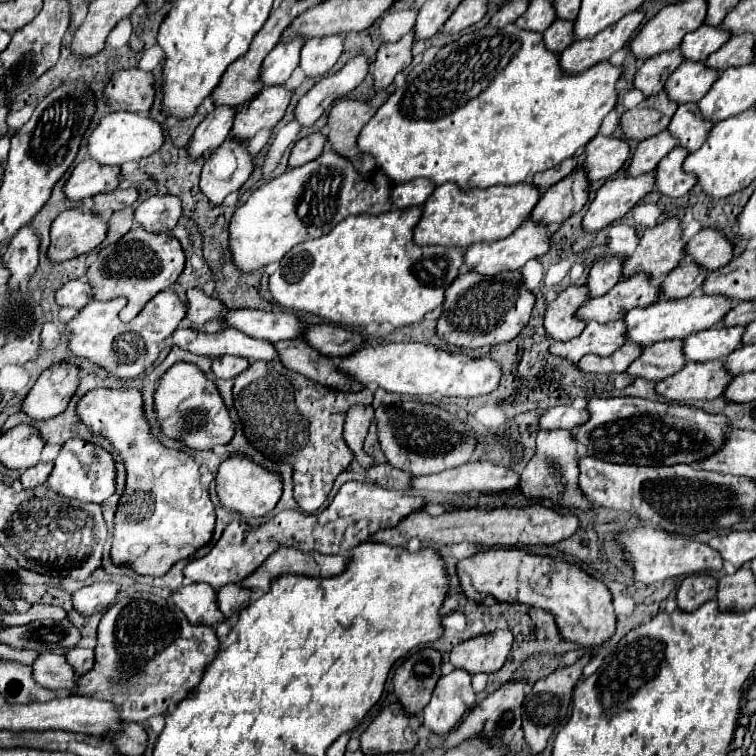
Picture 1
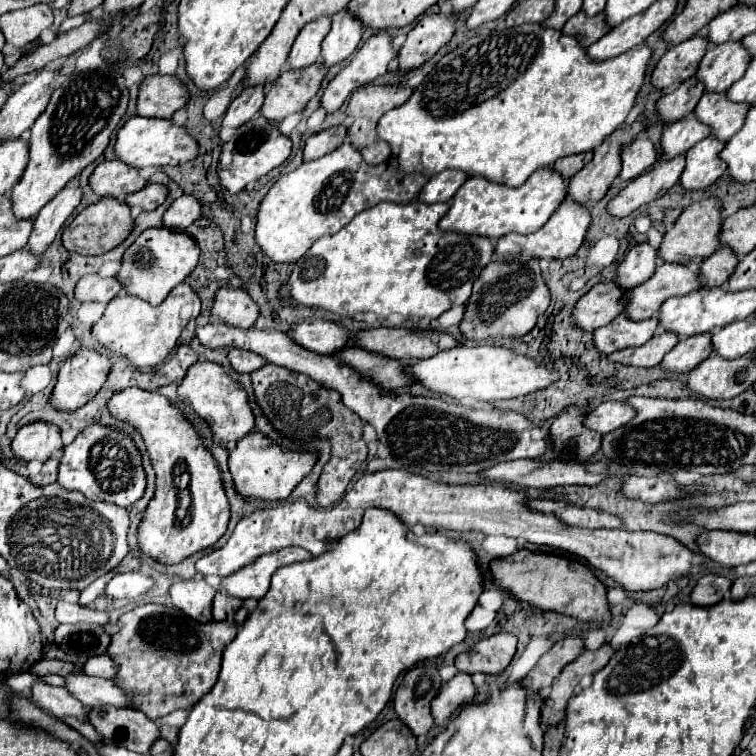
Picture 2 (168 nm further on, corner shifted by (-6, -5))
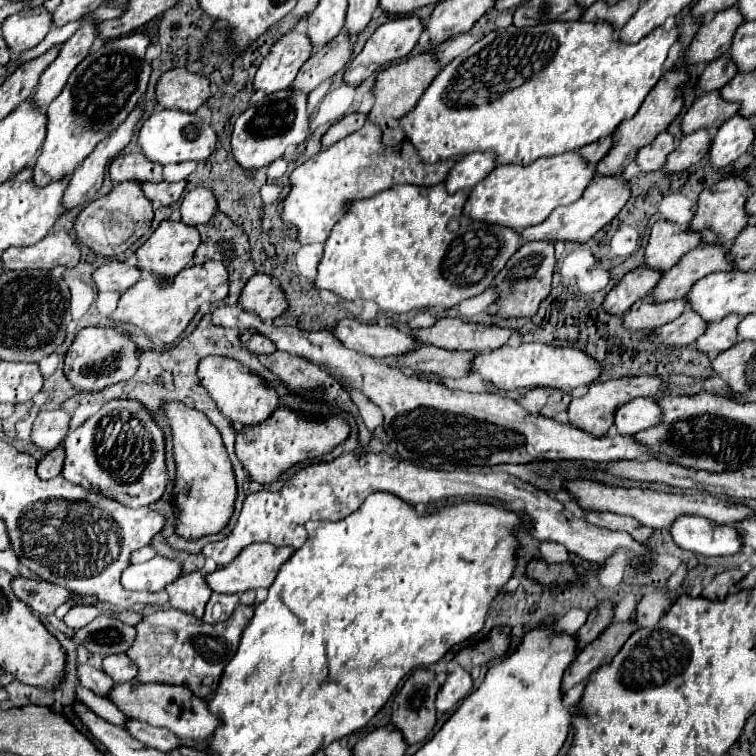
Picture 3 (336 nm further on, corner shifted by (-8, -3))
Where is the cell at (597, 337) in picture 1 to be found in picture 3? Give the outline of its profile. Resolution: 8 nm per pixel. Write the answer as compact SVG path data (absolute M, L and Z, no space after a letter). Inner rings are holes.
M647 295L633 303L633 307L623 315L623 327L629 331L643 331L643 329L657 329L673 319L677 319L685 311L685 301L665 301L653 303L653 297Z

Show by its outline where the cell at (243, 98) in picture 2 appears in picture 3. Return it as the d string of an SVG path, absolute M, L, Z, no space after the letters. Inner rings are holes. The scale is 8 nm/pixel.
M293 29L283 35L261 63L253 79L253 89L265 95L287 89L293 83L299 67L313 55L309 45L309 37L303 31Z

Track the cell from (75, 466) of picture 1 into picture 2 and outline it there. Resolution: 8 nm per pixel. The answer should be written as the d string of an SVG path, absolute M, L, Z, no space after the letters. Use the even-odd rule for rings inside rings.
M93 423L83 429L77 439L63 449L57 481L69 491L83 493L87 499L105 501L119 507L131 507L143 497L147 487L143 457L133 439L119 429L101 423Z

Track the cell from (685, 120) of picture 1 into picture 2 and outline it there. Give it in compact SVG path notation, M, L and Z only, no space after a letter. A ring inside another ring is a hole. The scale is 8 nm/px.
M705 93L695 107L697 117L711 125L711 135L721 141L729 141L745 123L751 105L735 103L727 93Z

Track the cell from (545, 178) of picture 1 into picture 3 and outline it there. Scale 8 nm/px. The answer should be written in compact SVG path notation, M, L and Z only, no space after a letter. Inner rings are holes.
M603 137L601 141L595 141L593 145L585 145L585 149L579 151L579 155L589 163L589 165L595 165L597 161L601 161L607 151L611 149L611 137Z

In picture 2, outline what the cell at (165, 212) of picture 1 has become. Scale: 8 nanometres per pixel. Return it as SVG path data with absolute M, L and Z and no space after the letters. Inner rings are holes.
M181 195L171 203L163 215L163 225L171 231L185 231L195 219L201 217L201 203L193 195Z

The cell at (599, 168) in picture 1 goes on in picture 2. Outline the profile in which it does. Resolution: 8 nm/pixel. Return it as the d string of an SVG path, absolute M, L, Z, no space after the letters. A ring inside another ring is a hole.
M637 137L629 147L623 149L623 169L621 169L619 177L623 181L635 179L645 169L649 169L657 161L657 157L659 157L659 153L657 153L655 145L645 137Z

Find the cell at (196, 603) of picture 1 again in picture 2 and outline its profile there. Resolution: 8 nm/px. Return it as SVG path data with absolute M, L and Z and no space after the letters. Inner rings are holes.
M205 579L199 581L177 581L169 589L171 601L177 609L187 613L197 623L211 621L211 599L215 597L215 589L207 585Z

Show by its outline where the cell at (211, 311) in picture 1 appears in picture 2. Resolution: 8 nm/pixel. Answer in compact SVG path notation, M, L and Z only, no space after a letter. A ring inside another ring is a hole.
M225 287L217 293L211 309L215 319L233 327L253 327L259 317L259 305L245 289Z

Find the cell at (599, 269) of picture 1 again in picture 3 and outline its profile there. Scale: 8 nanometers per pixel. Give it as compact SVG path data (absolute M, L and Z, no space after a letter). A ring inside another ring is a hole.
M657 221L651 229L651 235L645 247L643 265L665 273L679 261L681 255L689 253L699 243L701 241L697 233L677 227L675 223L669 223L669 221Z

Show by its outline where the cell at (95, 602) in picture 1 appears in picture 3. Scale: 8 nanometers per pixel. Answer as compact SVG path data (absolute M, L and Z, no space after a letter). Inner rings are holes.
M153 557L147 563L129 565L121 575L121 585L129 591L149 591L157 593L163 591L173 579L179 577L181 565L177 561L165 557Z

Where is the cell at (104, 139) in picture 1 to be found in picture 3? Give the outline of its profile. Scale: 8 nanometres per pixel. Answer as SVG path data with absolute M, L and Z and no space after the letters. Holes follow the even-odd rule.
M159 109L153 111L149 119L145 119L137 131L137 145L141 147L141 153L155 163L169 165L169 163L181 163L181 161L203 161L207 159L217 145L215 131L197 119L195 115L173 111L173 109Z

